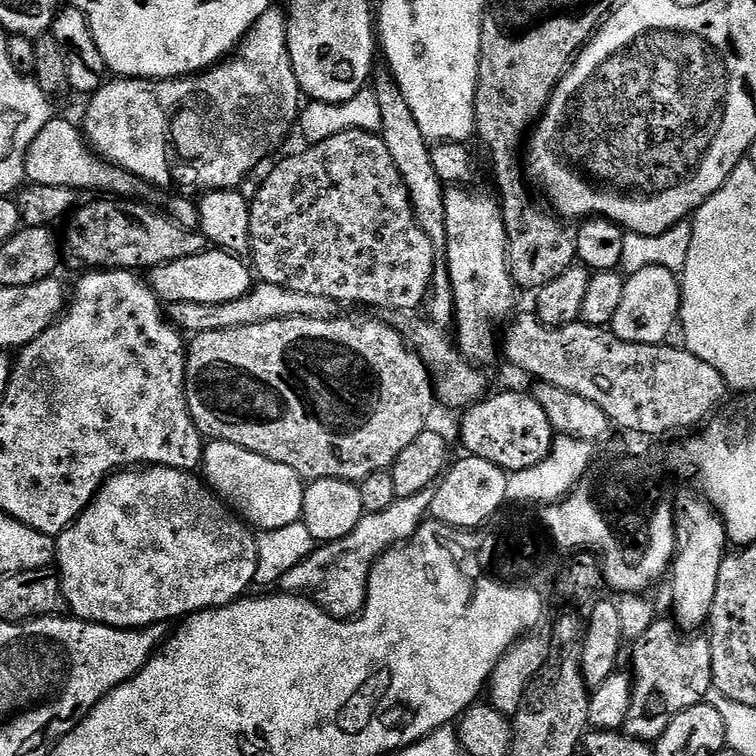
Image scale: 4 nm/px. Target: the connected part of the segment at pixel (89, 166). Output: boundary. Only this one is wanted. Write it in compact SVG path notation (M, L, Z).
M54 118L50 122L46 122L46 126L42 126L38 138L34 138L34 142L29 146L26 154L24 174L33 184L66 186L77 190L85 188L88 192L96 192L92 194L111 194L116 198L135 197L132 195L135 194L136 187L138 187L138 181L135 176L132 176L125 168L120 168L117 164L110 164L104 157L96 155L86 143L83 131L77 125L75 128L70 121L60 120L60 118Z

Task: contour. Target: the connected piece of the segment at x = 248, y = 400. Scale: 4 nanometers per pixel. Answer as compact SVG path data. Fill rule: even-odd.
M337 314L331 318L315 320L305 316L267 320L250 326L238 326L226 330L210 330L197 332L191 337L186 348L188 361L184 375L184 393L192 420L201 436L208 440L225 440L234 442L234 446L242 446L246 450L254 450L254 454L262 454L262 458L270 458L274 462L282 462L282 466L290 466L300 475L301 480L311 482L320 479L340 479L351 482L365 480L371 472L383 472L391 469L392 463L425 432L426 416L434 403L434 381L428 368L421 362L420 355L413 352L399 327L391 328L372 316L343 316Z

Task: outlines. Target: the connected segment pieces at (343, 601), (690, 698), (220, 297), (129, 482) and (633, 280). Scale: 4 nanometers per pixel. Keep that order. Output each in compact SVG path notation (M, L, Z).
M430 487L418 494L410 494L410 498L396 499L381 512L365 512L358 524L354 526L354 530L332 543L321 543L301 564L294 566L290 574L280 579L279 587L288 594L303 593L338 620L351 620L359 617L368 600L368 579L372 573L372 567L376 565L376 559L384 552L389 552L397 544L403 544L405 540L409 540L420 529L420 525L432 511L435 493L435 487Z
M658 618L631 645L632 705L622 729L624 735L654 742L682 710L705 703L712 687L712 646L707 635L685 634L675 619Z
M205 250L190 258L178 258L151 269L150 283L156 297L165 305L182 302L221 304L242 298L254 287L254 272L239 255L223 250Z
M140 466L135 470L112 473L96 493L87 510L66 531L55 537L55 542L54 564L58 569L60 585L71 615L78 620L89 620L111 628L148 628L152 624L179 621L181 618L191 616L193 612L205 612L207 608L220 608L223 604L231 604L232 601L241 599L249 591L248 587L253 587L258 566L256 536L253 529L229 505L225 504L199 475L183 468Z
M648 267L640 272L629 275L625 279L621 305L612 319L610 330L623 341L634 342L635 344L654 345L665 343L672 328L675 329L680 313L680 281L677 273L664 267Z

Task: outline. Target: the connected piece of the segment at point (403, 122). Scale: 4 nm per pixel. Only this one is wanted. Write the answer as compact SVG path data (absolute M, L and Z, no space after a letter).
M391 75L378 76L375 77L376 84L374 80L378 107L382 109L382 126L378 135L386 142L386 150L390 150L390 158L394 158L394 166L398 166L398 174L402 174L402 182L410 194L416 220L433 246L438 250L443 249L446 242L446 206L444 205L446 184L435 173L431 161L430 142L422 134L422 130L418 130L418 122L414 122L414 114L410 114L410 106L406 106L406 98L402 98L402 90Z

